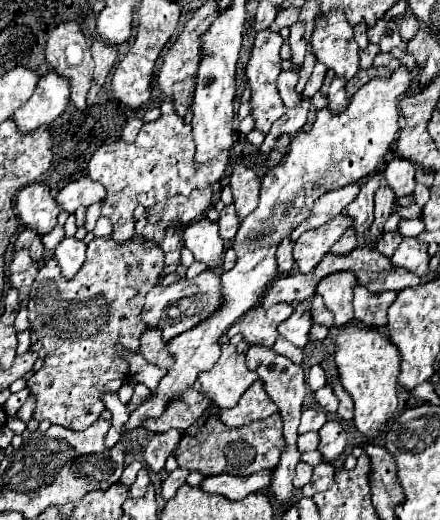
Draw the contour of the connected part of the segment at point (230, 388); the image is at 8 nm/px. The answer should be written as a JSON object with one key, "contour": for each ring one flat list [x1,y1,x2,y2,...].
{"contour":[[221,345,221,357,211,371,201,375,201,393,217,407,235,407,245,389,257,379,257,373,247,369,245,355,235,351,235,345]]}

